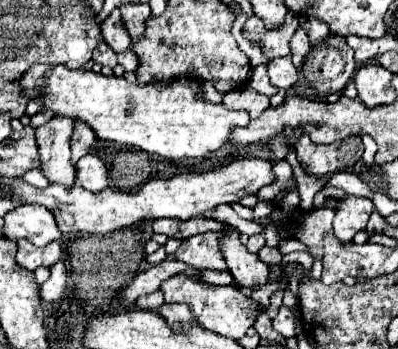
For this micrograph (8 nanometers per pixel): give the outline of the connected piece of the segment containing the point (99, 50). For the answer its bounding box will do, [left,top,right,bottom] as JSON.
[93,42,117,68]

